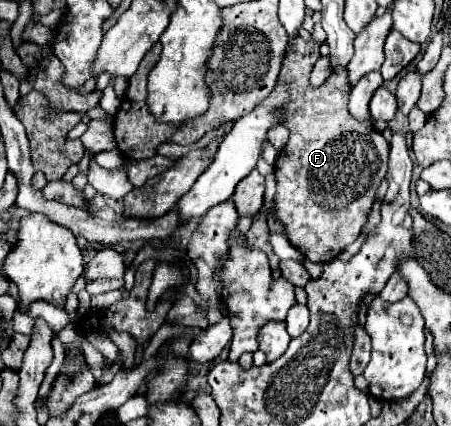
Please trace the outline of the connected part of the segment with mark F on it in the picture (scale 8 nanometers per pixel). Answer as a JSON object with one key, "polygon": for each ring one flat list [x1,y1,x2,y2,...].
{"polygon":[[295,38,285,50,285,58,279,70,279,80,287,82,291,98,283,106,281,124,291,132,289,142,281,150,275,164,277,194,275,194,275,214,285,224,289,242,311,262,331,262,345,246,357,240,363,228,363,214,371,208,377,188,387,174,389,144,371,124,355,120,347,110,347,70,335,72,327,78,321,88,309,88,307,78,311,64,319,60,321,42]]}

